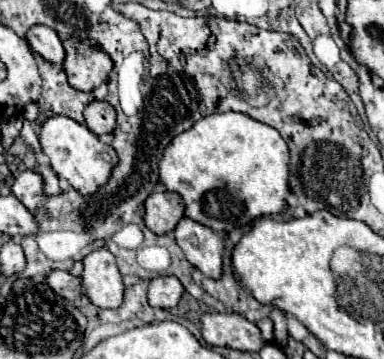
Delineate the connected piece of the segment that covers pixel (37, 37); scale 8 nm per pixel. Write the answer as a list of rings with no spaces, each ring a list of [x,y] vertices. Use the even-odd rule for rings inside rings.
[[[44,25],[30,27],[26,31],[26,41],[28,41],[30,49],[34,53],[38,53],[42,59],[46,59],[48,63],[54,63],[54,65],[64,63],[64,47],[52,29],[48,29]]]

